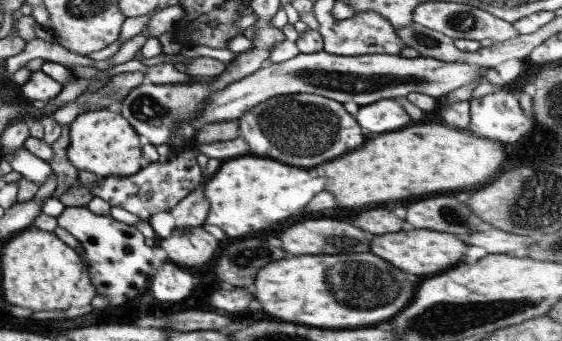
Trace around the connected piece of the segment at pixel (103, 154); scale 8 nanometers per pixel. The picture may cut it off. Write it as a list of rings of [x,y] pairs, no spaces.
[[[100,108],[79,113],[69,125],[69,144],[66,149],[70,163],[77,170],[88,170],[98,177],[128,176],[138,173],[146,165],[142,159],[144,141],[135,132],[130,122],[122,115]]]

